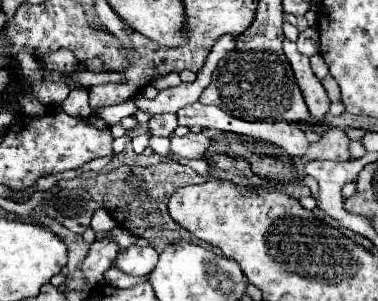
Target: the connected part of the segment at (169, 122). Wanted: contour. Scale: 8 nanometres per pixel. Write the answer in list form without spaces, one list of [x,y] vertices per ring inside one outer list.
[[[157,114],[149,120],[149,130],[153,136],[169,136],[177,128],[175,114]]]

